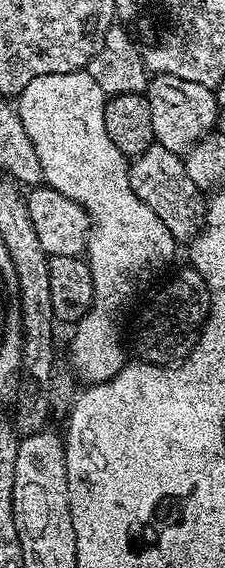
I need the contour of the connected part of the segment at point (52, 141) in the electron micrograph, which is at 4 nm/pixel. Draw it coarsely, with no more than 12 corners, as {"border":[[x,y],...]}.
{"border":[[86,71],[17,98],[43,181],[91,218],[71,365],[123,369],[123,312],[174,259]]}

